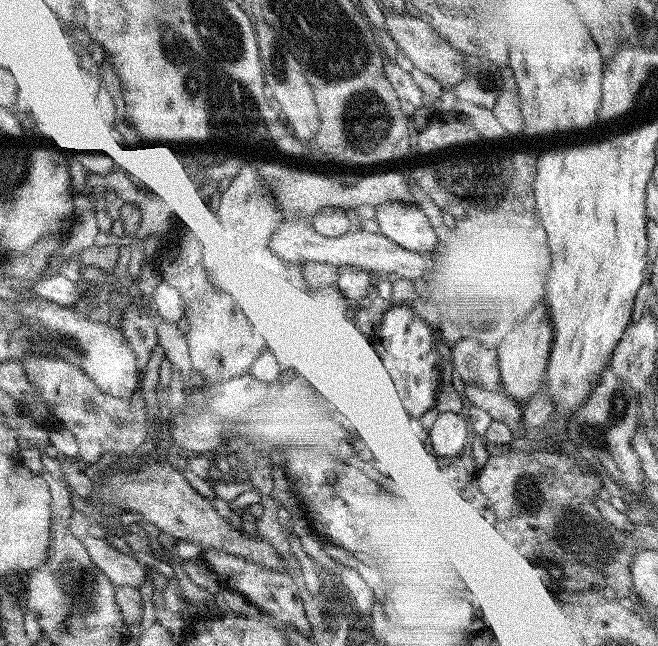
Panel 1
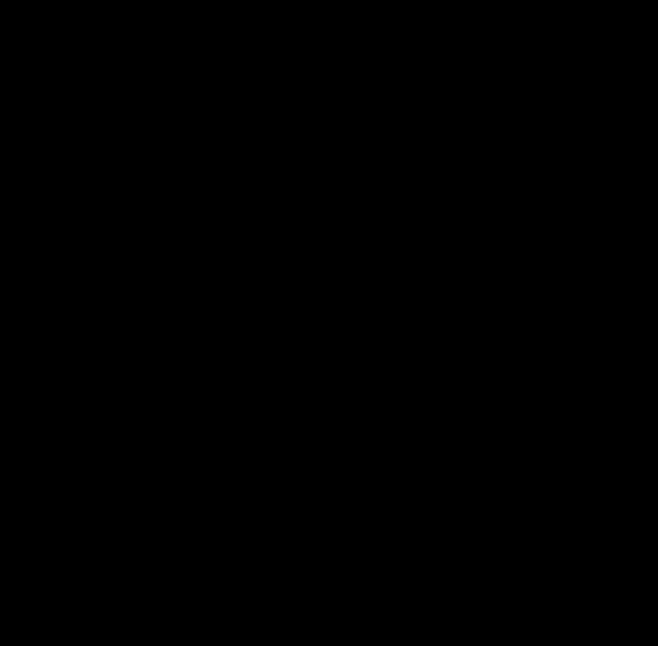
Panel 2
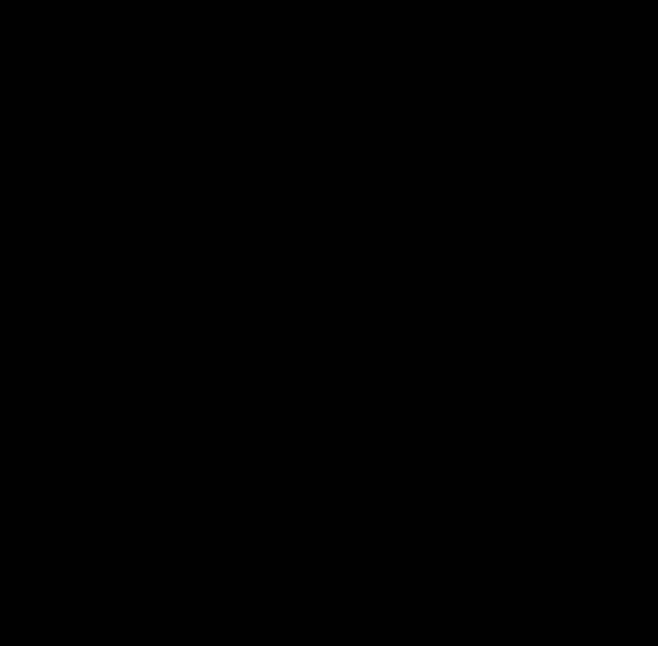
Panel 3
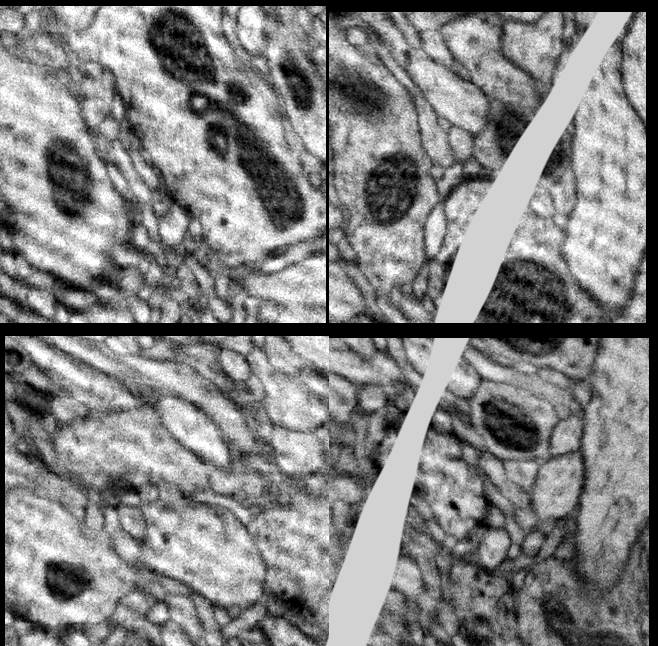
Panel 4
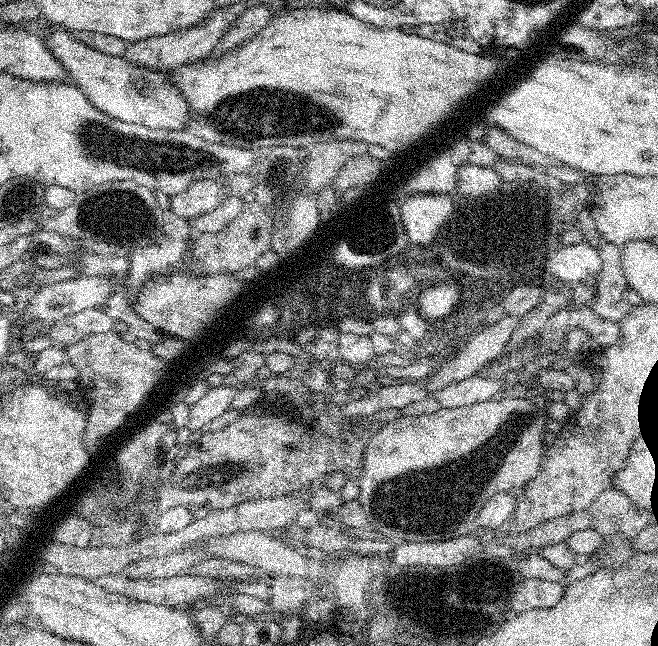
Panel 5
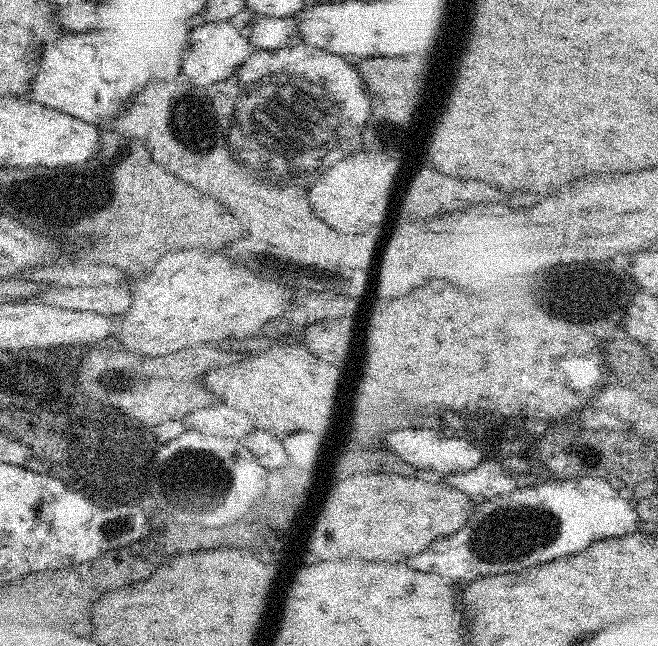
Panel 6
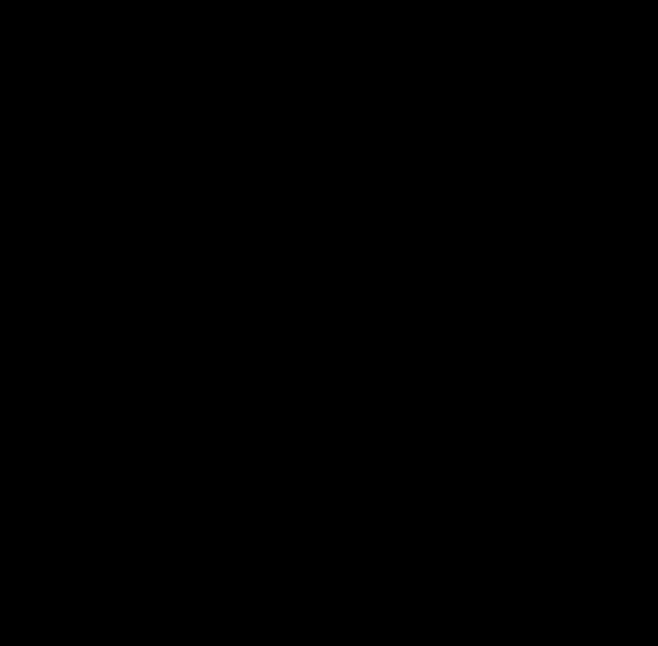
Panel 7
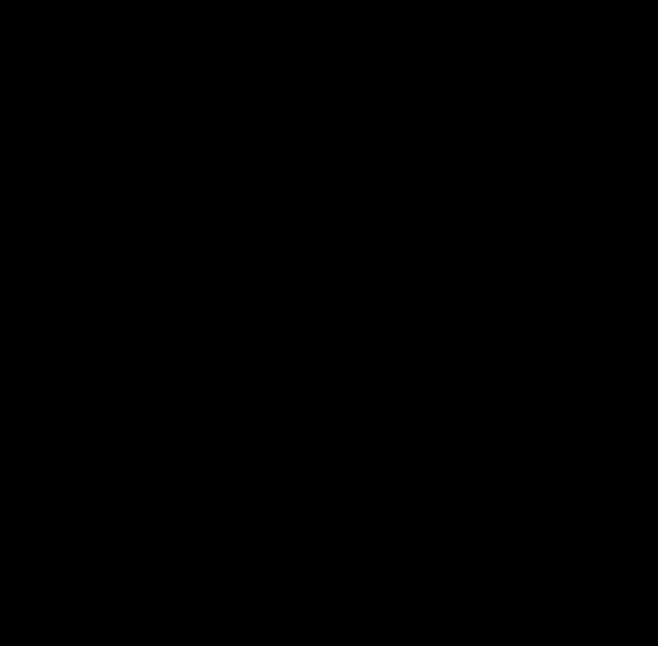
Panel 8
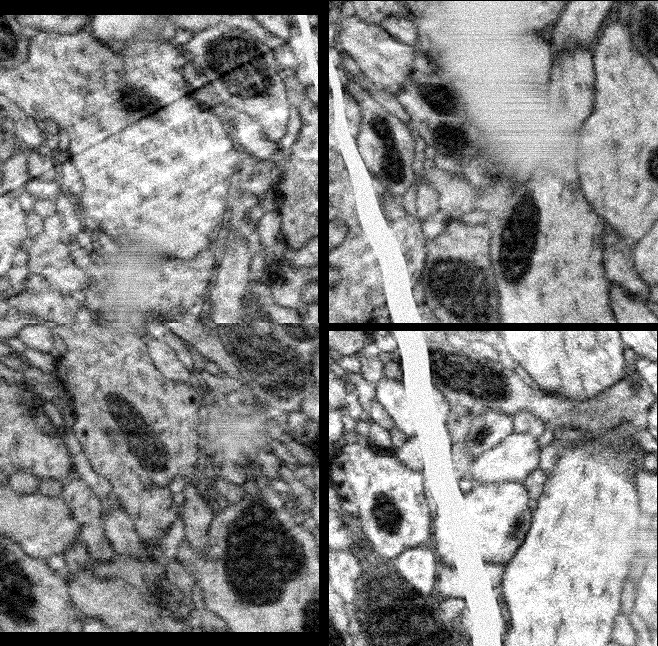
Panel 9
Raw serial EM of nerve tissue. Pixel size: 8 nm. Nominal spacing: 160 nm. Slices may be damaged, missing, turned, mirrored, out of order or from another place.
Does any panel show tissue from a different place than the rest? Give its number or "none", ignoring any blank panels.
6

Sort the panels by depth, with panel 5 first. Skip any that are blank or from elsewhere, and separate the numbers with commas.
5, 9, 4, 1

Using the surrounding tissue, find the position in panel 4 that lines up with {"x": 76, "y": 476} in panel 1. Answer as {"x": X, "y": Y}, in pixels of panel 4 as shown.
{"x": 143, "y": 529}

